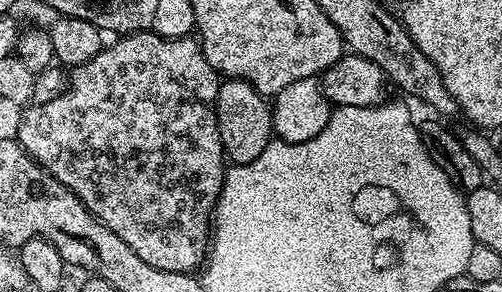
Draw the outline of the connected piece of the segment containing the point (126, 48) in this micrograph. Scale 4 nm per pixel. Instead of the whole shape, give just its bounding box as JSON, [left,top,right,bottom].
[17,32,227,272]

